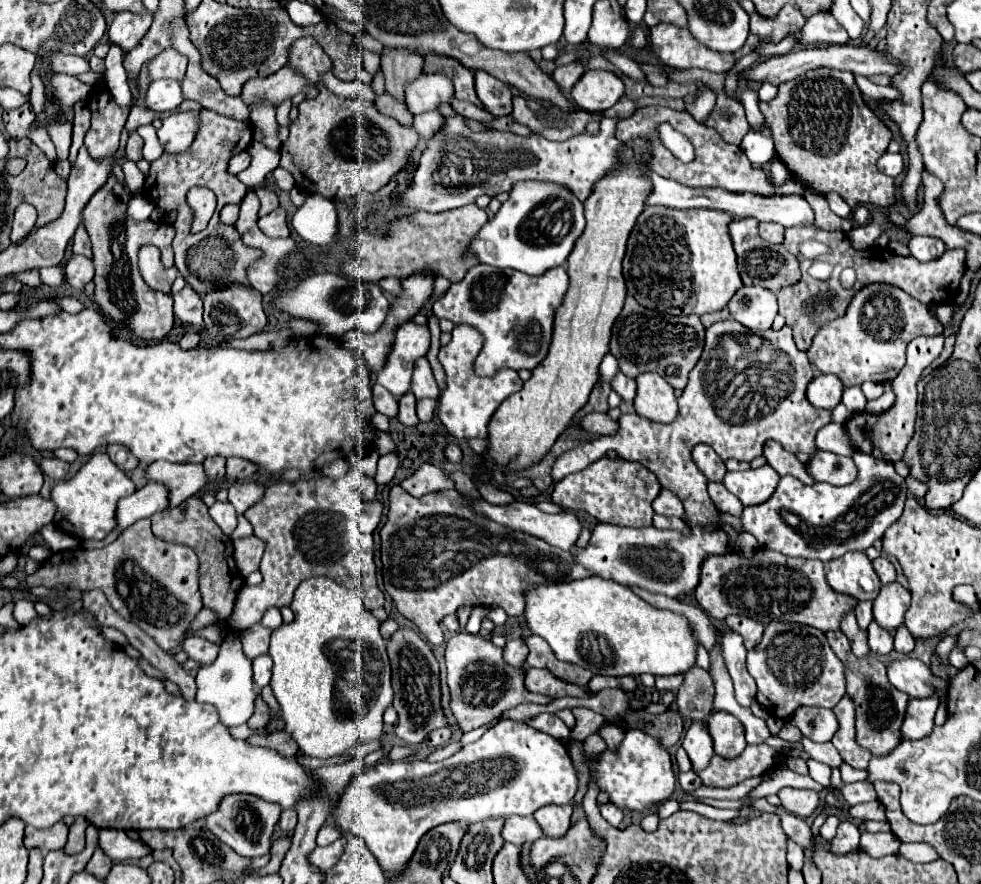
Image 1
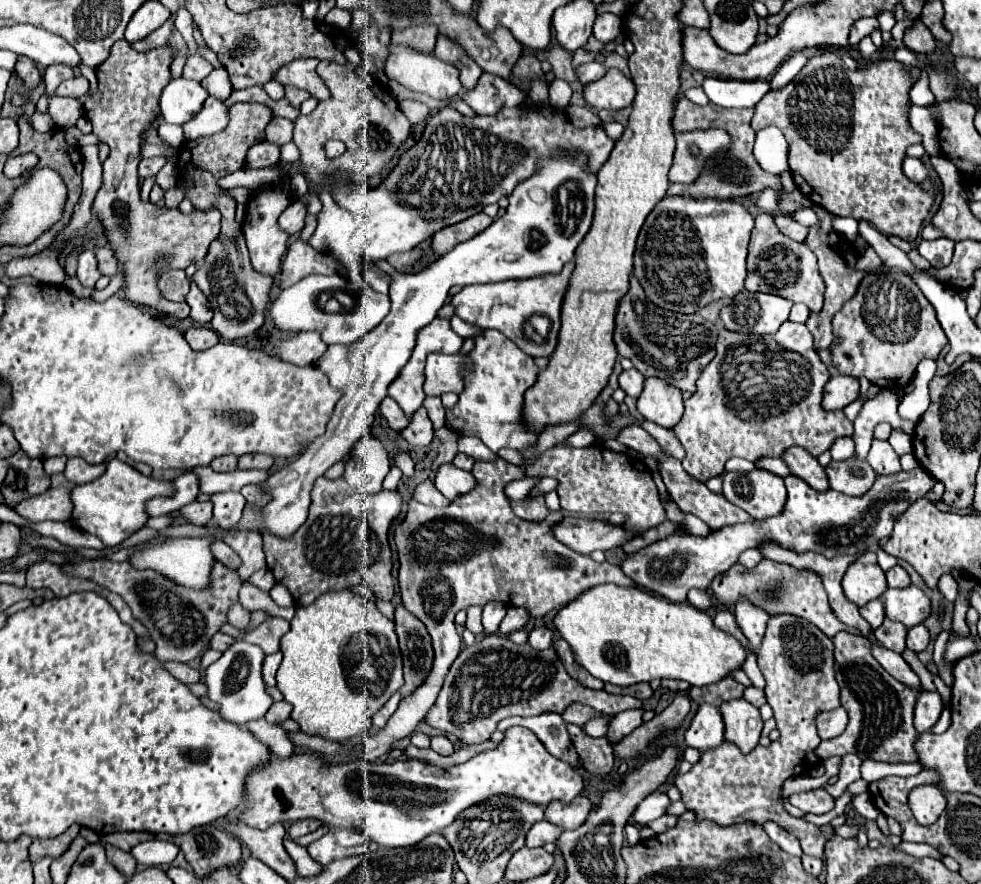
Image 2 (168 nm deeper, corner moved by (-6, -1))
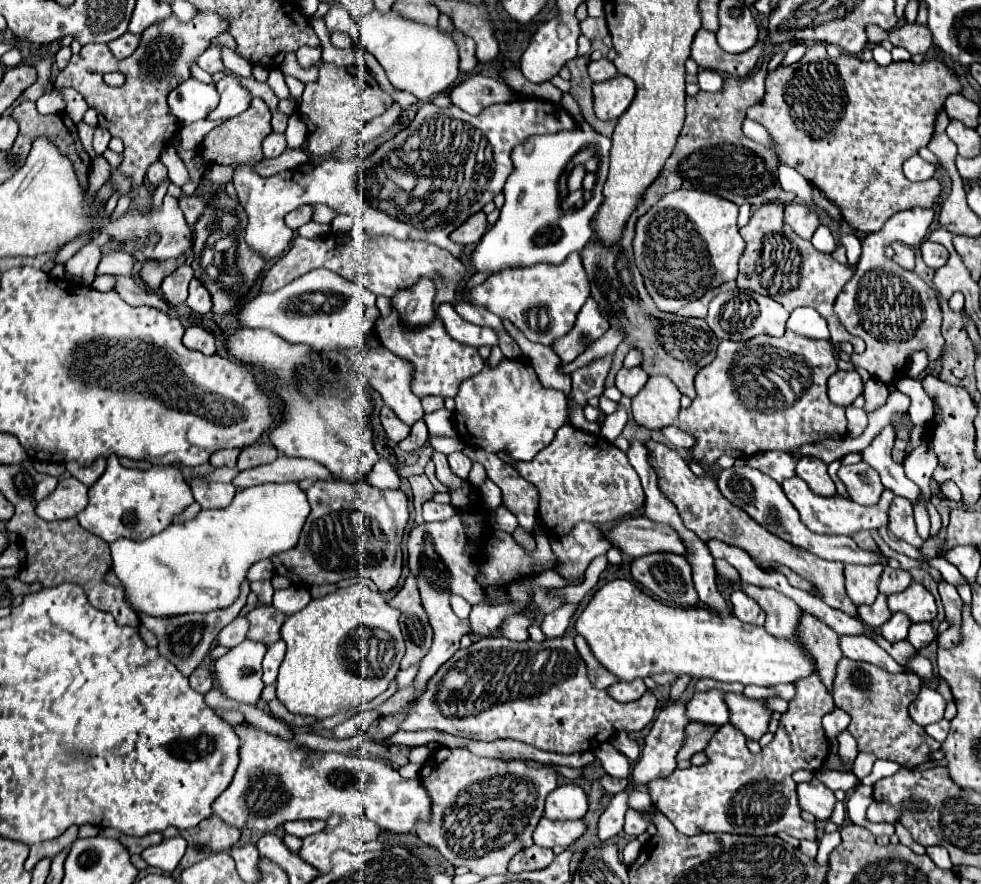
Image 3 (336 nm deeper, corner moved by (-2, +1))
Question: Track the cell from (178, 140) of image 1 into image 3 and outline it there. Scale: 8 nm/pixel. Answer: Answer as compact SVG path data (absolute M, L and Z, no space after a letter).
M226 73L224 79L216 83L216 89L220 93L220 103L208 115L208 119L230 119L250 107L250 101L252 101L250 91L242 87L240 81L234 79L230 73Z

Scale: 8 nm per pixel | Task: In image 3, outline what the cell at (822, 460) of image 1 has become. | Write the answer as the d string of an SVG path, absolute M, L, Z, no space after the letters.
M860 461L854 465L842 465L838 469L840 479L846 483L846 489L852 501L860 505L876 505L884 491L878 471L874 471L868 463Z

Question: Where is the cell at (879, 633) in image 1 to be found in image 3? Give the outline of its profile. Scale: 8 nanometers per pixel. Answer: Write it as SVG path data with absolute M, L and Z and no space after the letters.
M894 613L882 627L880 633L886 641L896 643L896 641L904 641L908 637L908 629L910 629L912 621L906 617L906 613Z

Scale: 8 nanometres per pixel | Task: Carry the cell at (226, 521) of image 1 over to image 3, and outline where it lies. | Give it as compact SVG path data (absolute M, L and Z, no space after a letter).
M192 477L190 481L190 489L194 499L204 507L204 509L222 509L228 507L236 487L224 485L224 483L214 483L214 481L202 481L202 477Z

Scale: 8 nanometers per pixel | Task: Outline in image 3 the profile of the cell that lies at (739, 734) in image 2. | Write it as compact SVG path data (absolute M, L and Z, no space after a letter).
M726 693L726 705L730 709L730 723L746 737L758 741L768 731L774 711L766 705L766 701L748 699L742 693Z

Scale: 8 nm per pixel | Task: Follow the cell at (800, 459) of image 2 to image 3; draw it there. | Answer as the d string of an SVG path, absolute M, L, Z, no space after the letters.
M802 457L802 459L798 459L798 465L796 465L798 477L804 479L816 495L832 497L832 495L836 495L836 485L830 479L826 469L828 469L826 463L820 459L814 459L814 457Z

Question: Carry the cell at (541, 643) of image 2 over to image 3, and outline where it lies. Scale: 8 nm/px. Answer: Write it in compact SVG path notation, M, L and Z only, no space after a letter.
M564 603L554 613L546 615L542 621L542 631L546 633L546 637L562 637L578 607L580 603Z

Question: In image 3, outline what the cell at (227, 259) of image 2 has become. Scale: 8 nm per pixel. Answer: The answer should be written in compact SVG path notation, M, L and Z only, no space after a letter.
M220 191L208 199L208 205L202 217L194 225L192 269L194 269L194 277L202 281L202 285L212 293L212 299L214 299L212 313L224 315L226 311L234 309L236 303L242 303L252 283L266 267L266 261L262 259L262 255L250 249L250 245L246 245L246 239L244 239L246 223L248 223L248 217L240 201L230 197L226 191Z

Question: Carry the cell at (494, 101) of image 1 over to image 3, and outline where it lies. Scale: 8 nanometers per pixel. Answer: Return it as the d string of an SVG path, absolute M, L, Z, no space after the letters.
M474 75L458 83L450 91L450 101L452 105L460 107L462 111L470 115L478 115L484 107L494 105L494 103L508 103L512 99L514 91L506 87L502 81L484 77L484 75Z

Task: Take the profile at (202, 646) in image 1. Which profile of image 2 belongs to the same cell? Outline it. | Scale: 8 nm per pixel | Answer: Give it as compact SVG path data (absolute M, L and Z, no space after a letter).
M216 633L216 635L210 639L210 649L216 649L216 651L226 651L232 643L234 643L234 639L232 639L230 635Z

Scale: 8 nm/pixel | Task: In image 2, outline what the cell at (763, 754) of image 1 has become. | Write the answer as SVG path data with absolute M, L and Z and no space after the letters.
M774 615L768 621L762 639L758 667L766 679L766 699L774 711L780 739L770 747L758 745L752 753L742 755L734 743L722 743L714 751L700 757L686 775L676 775L674 785L682 793L682 801L690 811L696 811L698 821L708 819L718 825L732 823L764 823L776 821L780 827L798 837L806 855L824 861L824 835L812 823L788 815L782 807L778 789L788 777L802 775L818 765L814 749L820 743L814 717L820 711L840 707L840 687L834 671L834 643L812 623L794 615Z

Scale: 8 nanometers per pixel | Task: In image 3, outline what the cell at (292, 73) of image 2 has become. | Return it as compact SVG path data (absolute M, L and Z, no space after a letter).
M304 45L302 49L296 51L296 55L298 55L298 63L300 63L302 67L310 67L310 65L314 65L314 63L320 61L320 57L322 57L322 47L320 47L320 45L318 45L318 47L308 47L308 45Z

